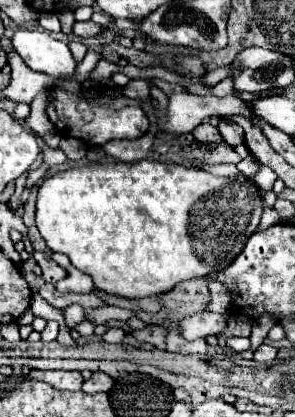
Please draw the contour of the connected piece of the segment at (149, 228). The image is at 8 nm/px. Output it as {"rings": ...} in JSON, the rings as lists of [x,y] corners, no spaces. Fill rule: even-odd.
{"rings":[[[145,159],[133,165],[83,165],[45,179],[37,195],[37,229],[47,247],[65,253],[79,271],[93,279],[97,289],[141,299],[167,293],[181,281],[211,275],[215,267],[225,269],[241,253],[247,237],[255,233],[261,211],[261,195],[245,177],[225,179],[203,169]]]}

